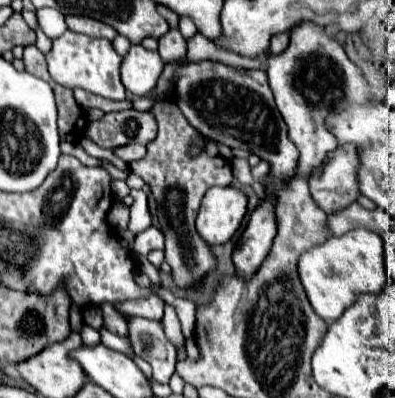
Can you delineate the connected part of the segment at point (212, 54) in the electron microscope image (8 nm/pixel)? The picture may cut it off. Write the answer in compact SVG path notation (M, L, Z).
M200 34L190 38L188 54L186 54L184 60L188 60L188 62L216 60L216 62L222 62L222 64L234 66L234 68L266 68L266 60L264 58L246 58L246 56L240 56L240 54L228 52L224 48L210 46L210 42L206 42Z

